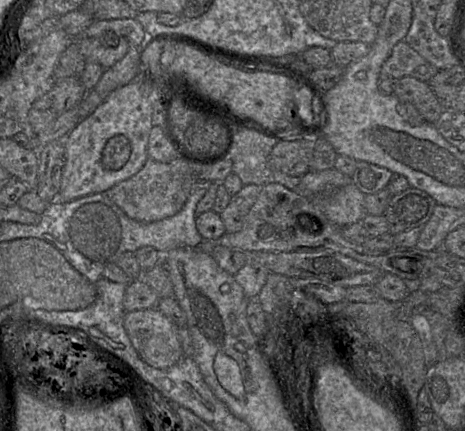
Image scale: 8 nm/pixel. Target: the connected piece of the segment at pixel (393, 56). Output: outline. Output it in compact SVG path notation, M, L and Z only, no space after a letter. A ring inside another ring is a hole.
M404 40L398 42L381 67L381 77L398 80L413 77L428 82L439 70L412 49Z

